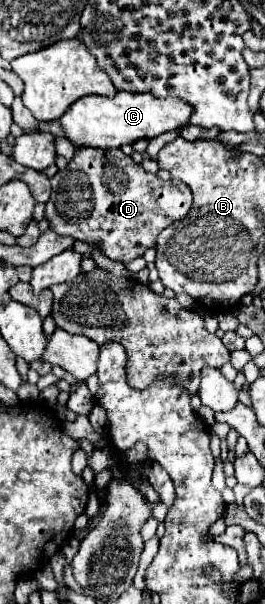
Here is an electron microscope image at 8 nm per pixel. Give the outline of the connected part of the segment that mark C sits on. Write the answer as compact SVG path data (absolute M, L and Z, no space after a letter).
M118 91L114 97L86 95L68 107L68 111L58 119L64 137L74 147L98 147L116 149L124 143L134 143L136 139L152 139L166 131L176 131L188 123L192 107L182 99L156 99L150 93L126 93Z

